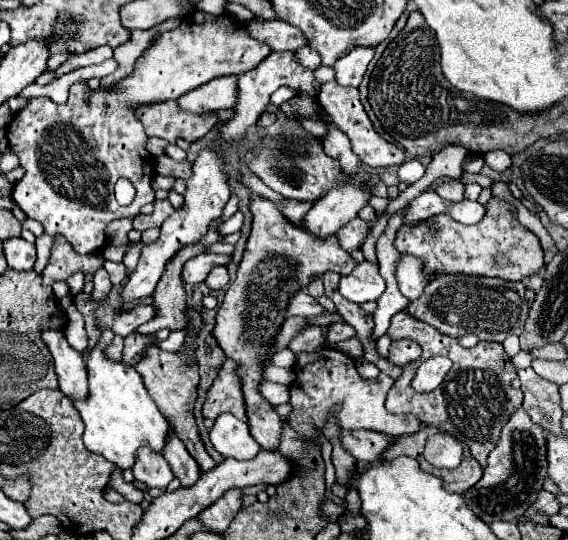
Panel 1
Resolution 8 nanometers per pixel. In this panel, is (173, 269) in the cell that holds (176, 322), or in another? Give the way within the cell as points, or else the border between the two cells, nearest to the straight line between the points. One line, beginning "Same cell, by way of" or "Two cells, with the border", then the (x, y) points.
Same cell, by way of (177, 322)

